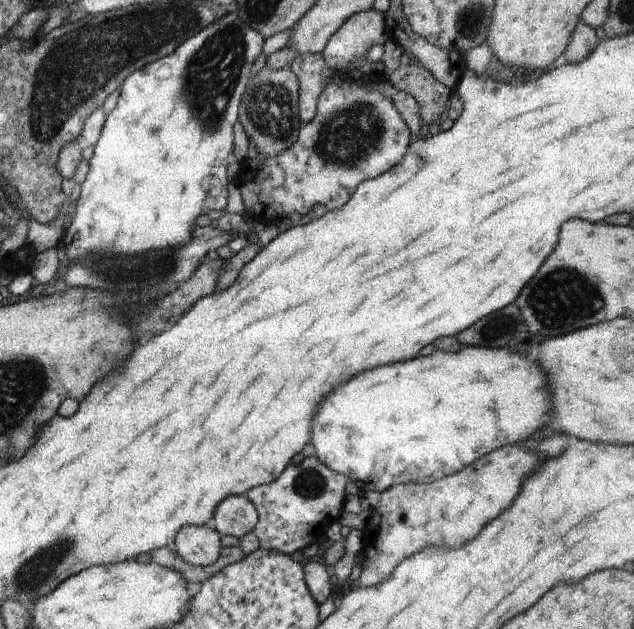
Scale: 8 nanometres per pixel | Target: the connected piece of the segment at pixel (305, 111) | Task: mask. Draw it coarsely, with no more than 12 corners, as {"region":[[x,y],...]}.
{"region":[[321,54],[288,67],[299,80],[299,117],[312,122],[333,73]]}

